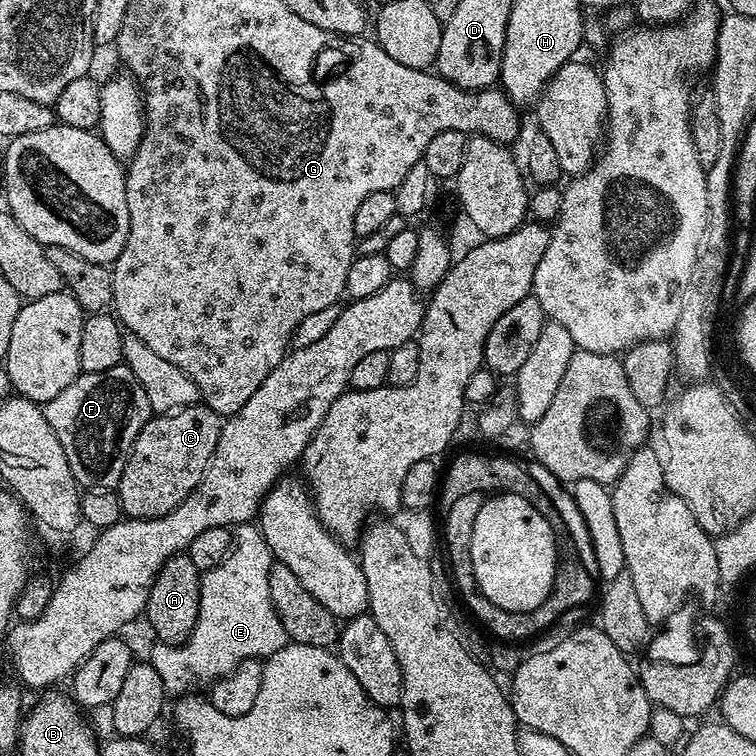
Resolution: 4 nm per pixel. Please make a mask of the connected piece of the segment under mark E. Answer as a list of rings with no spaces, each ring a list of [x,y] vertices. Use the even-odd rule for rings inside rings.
[[[255,523],[242,524],[235,529],[232,549],[228,551],[226,558],[222,558],[218,566],[214,566],[200,577],[198,622],[194,622],[194,630],[188,635],[188,639],[179,646],[153,643],[150,662],[162,677],[165,693],[172,695],[173,692],[173,697],[179,698],[197,690],[207,689],[215,682],[231,677],[244,660],[259,661],[261,658],[273,656],[289,643],[286,630],[274,610],[274,602],[270,602],[270,566],[273,562],[270,546],[266,546],[264,536]]]

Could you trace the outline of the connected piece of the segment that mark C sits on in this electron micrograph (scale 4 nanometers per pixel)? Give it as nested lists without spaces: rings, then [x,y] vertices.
[[[203,402],[180,408],[177,412],[153,415],[142,426],[126,458],[118,485],[125,517],[149,520],[170,514],[202,482],[206,466],[218,446],[222,417]]]

